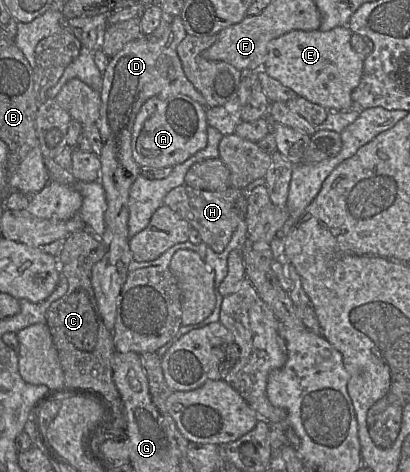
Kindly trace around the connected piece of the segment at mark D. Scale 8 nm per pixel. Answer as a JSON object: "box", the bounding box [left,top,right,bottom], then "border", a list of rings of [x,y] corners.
{"box":[47,16,205,332],"border":[[[178,16],[158,40],[141,36],[127,43],[110,58],[103,73],[95,64],[94,50],[86,49],[81,44],[81,51],[77,58],[66,67],[57,84],[47,91],[48,98],[56,98],[66,82],[77,78],[93,90],[100,92],[101,107],[97,124],[102,141],[102,152],[99,156],[101,162],[99,181],[104,188],[107,201],[106,227],[100,240],[105,247],[105,254],[93,266],[91,284],[103,323],[111,332],[115,326],[118,297],[129,275],[129,264],[133,260],[129,247],[128,201],[130,188],[141,173],[141,167],[134,160],[131,148],[136,116],[143,104],[153,97],[166,99],[175,95],[183,95],[205,106],[204,97],[186,77],[177,54],[177,46],[186,36],[184,24]]]}

